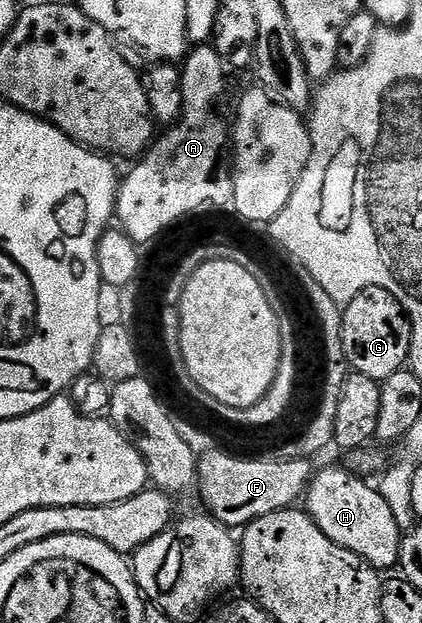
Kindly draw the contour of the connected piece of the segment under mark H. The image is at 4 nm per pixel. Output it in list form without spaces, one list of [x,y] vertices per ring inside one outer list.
[[[323,467],[314,472],[305,492],[305,510],[311,520],[337,545],[357,553],[380,573],[400,566],[399,554],[404,528],[397,525],[393,512],[381,497],[378,486],[366,483],[354,470],[343,467]]]

